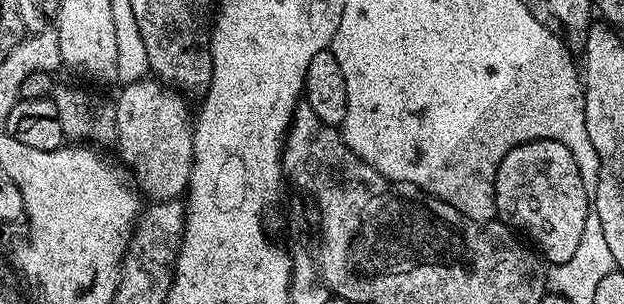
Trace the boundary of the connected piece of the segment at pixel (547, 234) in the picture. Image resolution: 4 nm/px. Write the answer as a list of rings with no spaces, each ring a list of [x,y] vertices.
[[[533,140],[531,144],[516,146],[500,162],[498,177],[494,183],[494,210],[497,219],[517,230],[527,241],[534,240],[530,241],[533,247],[551,265],[568,262],[579,249],[580,238],[584,237],[584,224],[591,209],[592,198],[584,190],[576,158],[572,150],[568,150],[568,146],[555,140]]]

